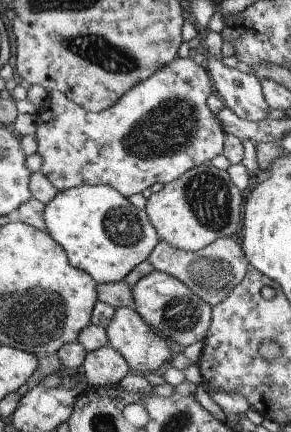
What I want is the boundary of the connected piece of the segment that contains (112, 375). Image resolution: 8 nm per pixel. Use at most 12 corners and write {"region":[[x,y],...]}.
{"region":[[108,344],[86,353],[84,384],[108,387],[131,369]]}

